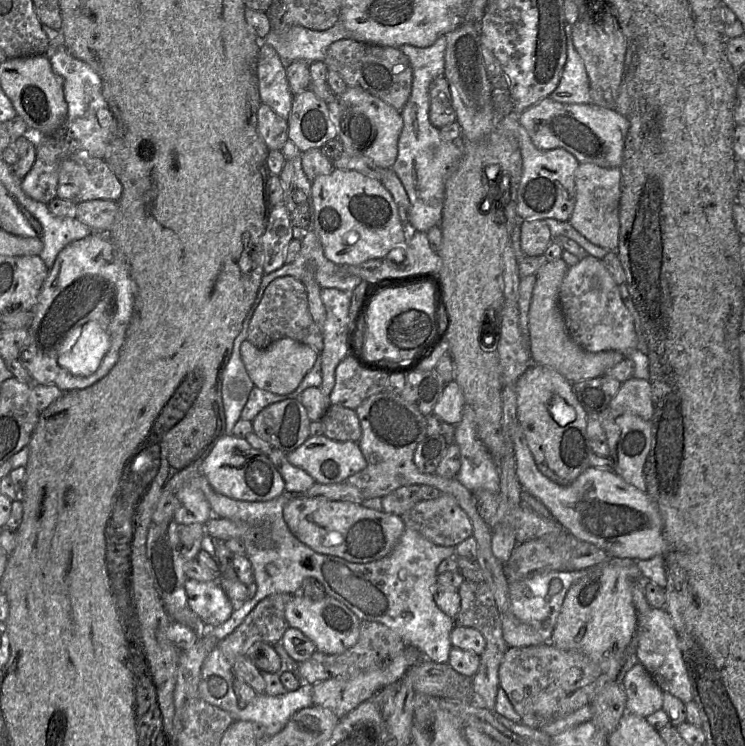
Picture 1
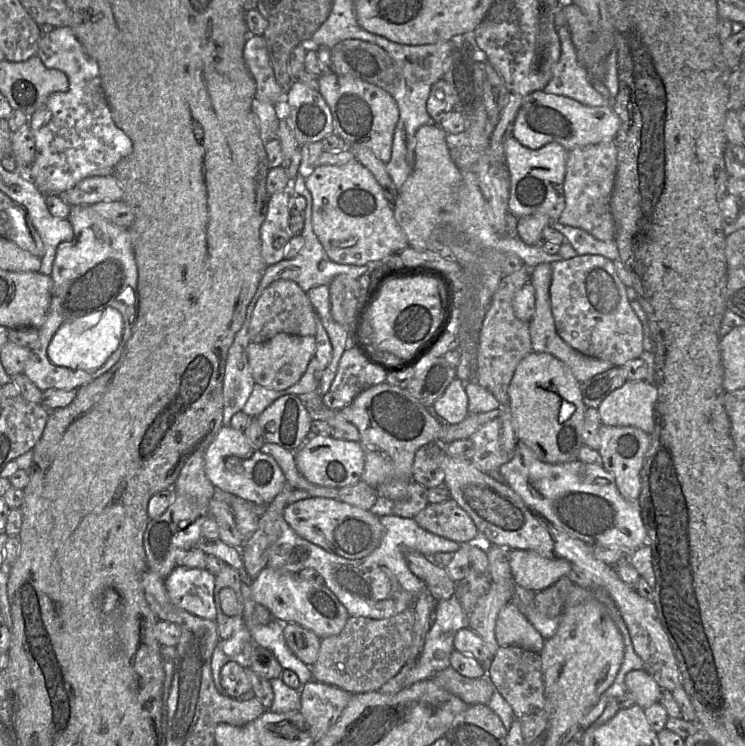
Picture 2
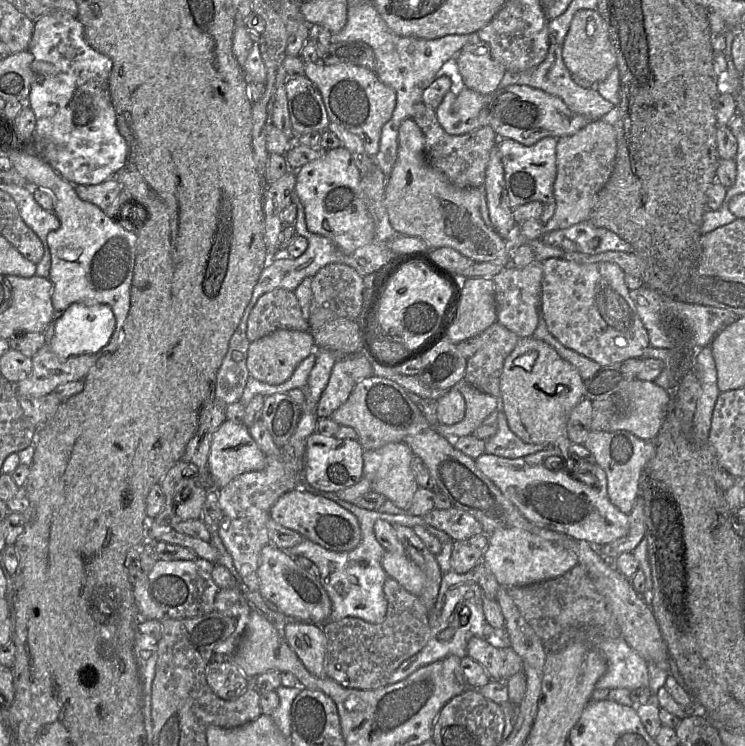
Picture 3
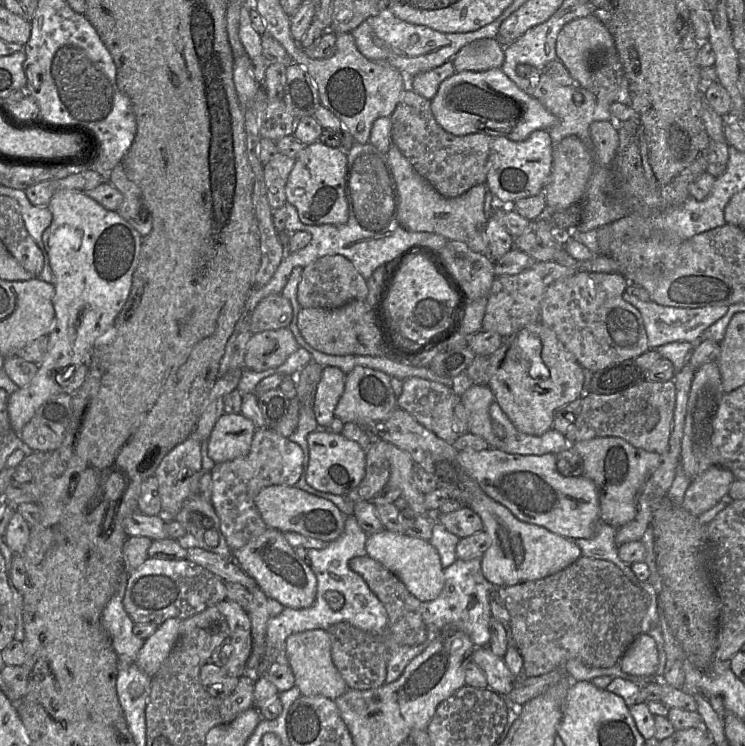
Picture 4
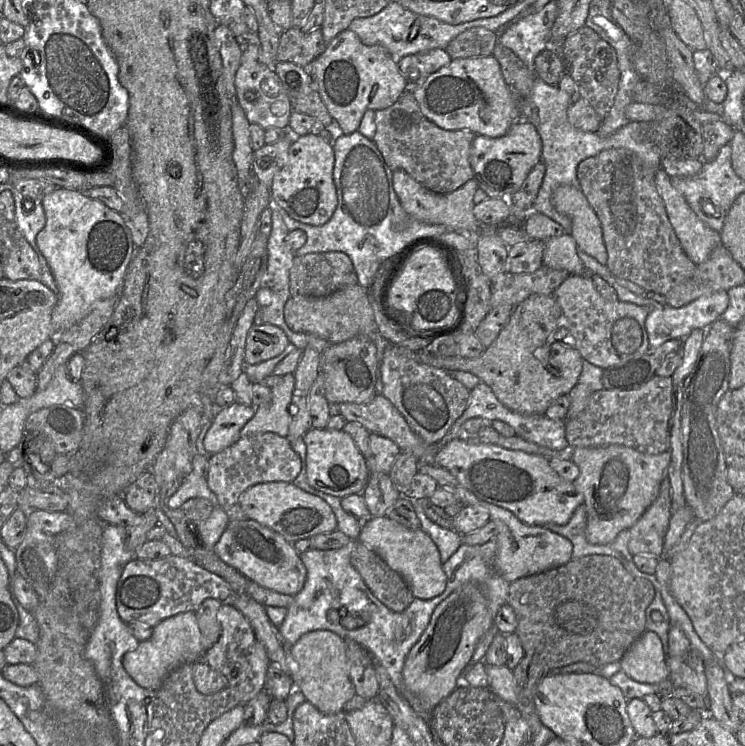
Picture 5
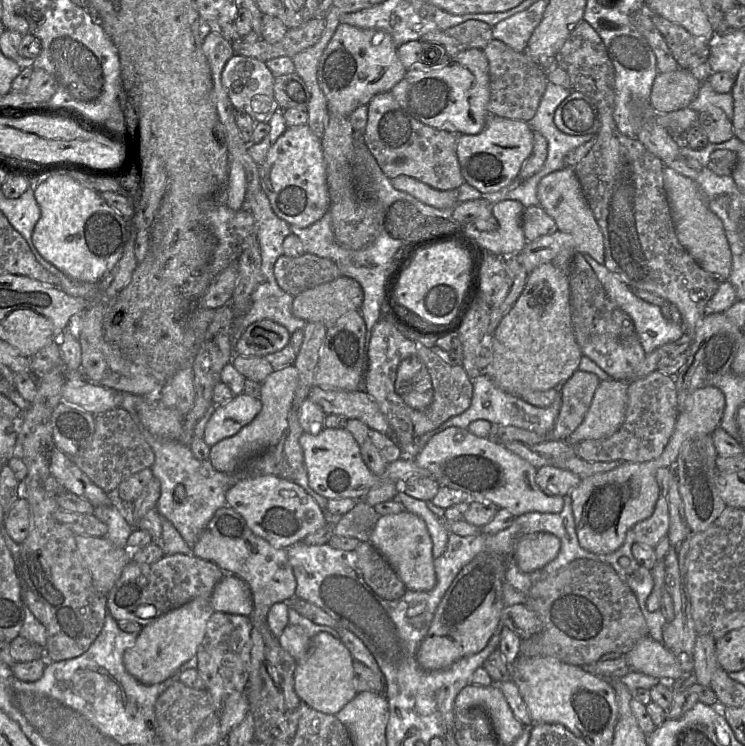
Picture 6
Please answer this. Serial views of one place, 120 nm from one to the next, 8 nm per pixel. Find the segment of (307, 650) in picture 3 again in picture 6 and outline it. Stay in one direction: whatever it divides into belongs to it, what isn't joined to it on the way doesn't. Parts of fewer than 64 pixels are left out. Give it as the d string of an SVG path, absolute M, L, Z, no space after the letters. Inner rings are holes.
M323 631L314 635L308 651L297 661L294 672L294 689L300 700L319 712L336 715L357 694L353 660L338 637Z

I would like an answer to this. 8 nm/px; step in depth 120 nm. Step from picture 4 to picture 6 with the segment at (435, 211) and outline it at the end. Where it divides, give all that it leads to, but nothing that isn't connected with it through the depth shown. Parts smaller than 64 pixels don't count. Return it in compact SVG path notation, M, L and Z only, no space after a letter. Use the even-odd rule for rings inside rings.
M405 175L392 179L391 183L396 190L406 192L421 202L438 209L452 210L458 204L456 189L436 190Z

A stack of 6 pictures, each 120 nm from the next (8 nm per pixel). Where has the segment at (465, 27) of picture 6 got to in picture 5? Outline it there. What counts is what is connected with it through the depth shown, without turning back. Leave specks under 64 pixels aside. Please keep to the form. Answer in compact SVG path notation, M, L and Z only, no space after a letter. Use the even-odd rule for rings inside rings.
M472 27L456 36L445 51L452 59L493 56L497 43L496 32L484 27Z

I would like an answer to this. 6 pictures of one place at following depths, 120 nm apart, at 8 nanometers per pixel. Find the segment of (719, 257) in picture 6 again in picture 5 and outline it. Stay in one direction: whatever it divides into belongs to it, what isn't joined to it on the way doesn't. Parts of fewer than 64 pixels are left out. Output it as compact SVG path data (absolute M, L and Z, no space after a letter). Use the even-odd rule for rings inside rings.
M660 168L655 175L658 192L664 200L669 220L687 256L696 265L708 259L715 247L722 244L720 232L705 224L692 210L684 196L672 185L671 177Z

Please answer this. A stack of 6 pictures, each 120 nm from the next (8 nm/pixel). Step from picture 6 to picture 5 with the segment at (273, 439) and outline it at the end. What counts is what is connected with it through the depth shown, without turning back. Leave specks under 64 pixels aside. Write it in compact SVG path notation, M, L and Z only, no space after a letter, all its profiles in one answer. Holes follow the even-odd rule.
M294 374L281 377L281 381L271 388L270 401L256 408L254 417L242 428L240 437L263 432L287 436L292 419L295 378Z

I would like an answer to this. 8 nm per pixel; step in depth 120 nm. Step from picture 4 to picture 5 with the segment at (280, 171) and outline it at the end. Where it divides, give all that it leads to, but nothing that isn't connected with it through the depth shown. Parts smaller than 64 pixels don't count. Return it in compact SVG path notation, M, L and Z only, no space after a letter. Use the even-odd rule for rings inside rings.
M289 133L273 144L265 144L253 152L252 174L255 180L270 188L274 176L283 167L288 158L288 150L294 135Z

